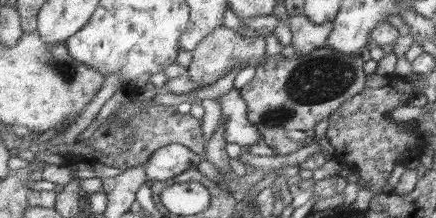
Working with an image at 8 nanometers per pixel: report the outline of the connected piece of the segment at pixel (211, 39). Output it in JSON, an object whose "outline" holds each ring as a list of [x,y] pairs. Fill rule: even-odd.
{"outline":[[[218,26],[212,32],[208,32],[208,35],[204,36],[198,46],[191,51],[193,59],[187,67],[187,72],[193,81],[197,81],[200,87],[204,87],[204,85],[210,85],[224,77],[228,71],[233,69],[234,65],[241,61],[265,55],[266,50],[264,38],[243,37],[232,28]]]}

